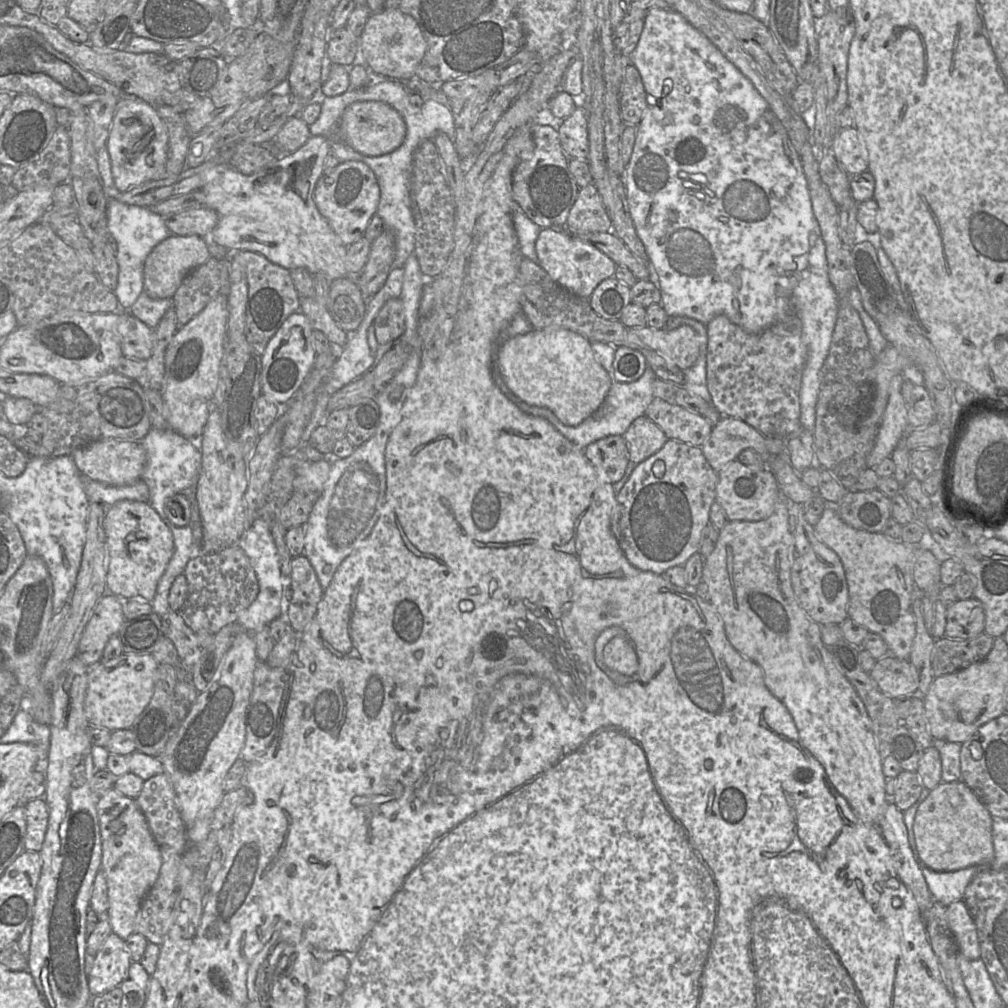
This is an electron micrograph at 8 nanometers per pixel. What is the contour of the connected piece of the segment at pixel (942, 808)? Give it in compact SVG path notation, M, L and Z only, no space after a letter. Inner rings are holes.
M962 781L941 782L917 808L913 832L920 860L934 871L956 871L989 865L994 859L993 817Z

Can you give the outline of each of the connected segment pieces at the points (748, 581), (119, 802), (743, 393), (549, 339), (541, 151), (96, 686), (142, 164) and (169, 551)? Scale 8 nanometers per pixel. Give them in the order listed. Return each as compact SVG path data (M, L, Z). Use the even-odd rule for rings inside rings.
M781 498L777 503L774 512L768 518L760 521L729 521L720 530L719 538L713 552L705 558L702 581L708 586L711 595L711 603L718 610L725 625L725 631L731 644L744 656L754 661L763 671L765 683L769 690L786 707L804 747L819 761L823 766L830 782L836 791L842 795L857 818L868 825L877 826L884 810L888 804L889 797L886 795L885 785L887 779L882 771L882 758L878 752L875 742L875 736L872 729L870 718L865 706L858 697L854 688L846 677L837 668L832 654L821 639L821 625L810 619L797 601L792 583L791 567L794 556L794 536L790 530L790 502Z
M113 787L97 799L97 812L102 841L102 871L108 888L107 919L112 932L126 940L135 933L142 901L158 879L161 851L136 799L120 794Z
M725 315L706 324L707 386L712 405L723 415L738 418L766 437L787 439L801 428L801 383L808 348L794 319L751 334Z
M564 328L532 329L510 338L502 338L493 357L493 379L500 391L518 404L533 404L551 410L561 423L576 426L592 416L605 401L613 378L598 363L590 342Z
M533 124L531 127L534 151L530 158L521 160L512 175L512 196L523 213L541 228L566 228L567 218L579 193L579 186L569 170L570 158L564 152L559 133L548 125Z
M123 653L90 668L85 698L85 715L90 725L111 732L130 729L153 696L158 666L151 654Z
M125 96L117 104L106 147L116 191L125 192L166 178L169 136L165 123L153 105L136 97Z
M121 500L108 507L104 530L109 564L107 588L118 598L141 596L152 602L158 583L174 553L174 537L150 502Z

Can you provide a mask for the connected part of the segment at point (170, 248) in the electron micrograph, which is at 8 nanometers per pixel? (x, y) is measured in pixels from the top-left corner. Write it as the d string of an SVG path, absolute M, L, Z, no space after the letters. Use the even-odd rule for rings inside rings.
M172 235L166 238L153 248L145 260L144 293L153 299L172 298L184 278L209 258L211 258L211 254L203 237Z

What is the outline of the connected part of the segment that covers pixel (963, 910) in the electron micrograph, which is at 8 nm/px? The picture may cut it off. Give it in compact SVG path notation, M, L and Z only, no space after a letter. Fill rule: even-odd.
M963 900L947 906L947 921L959 954L972 960L980 959L977 928Z

